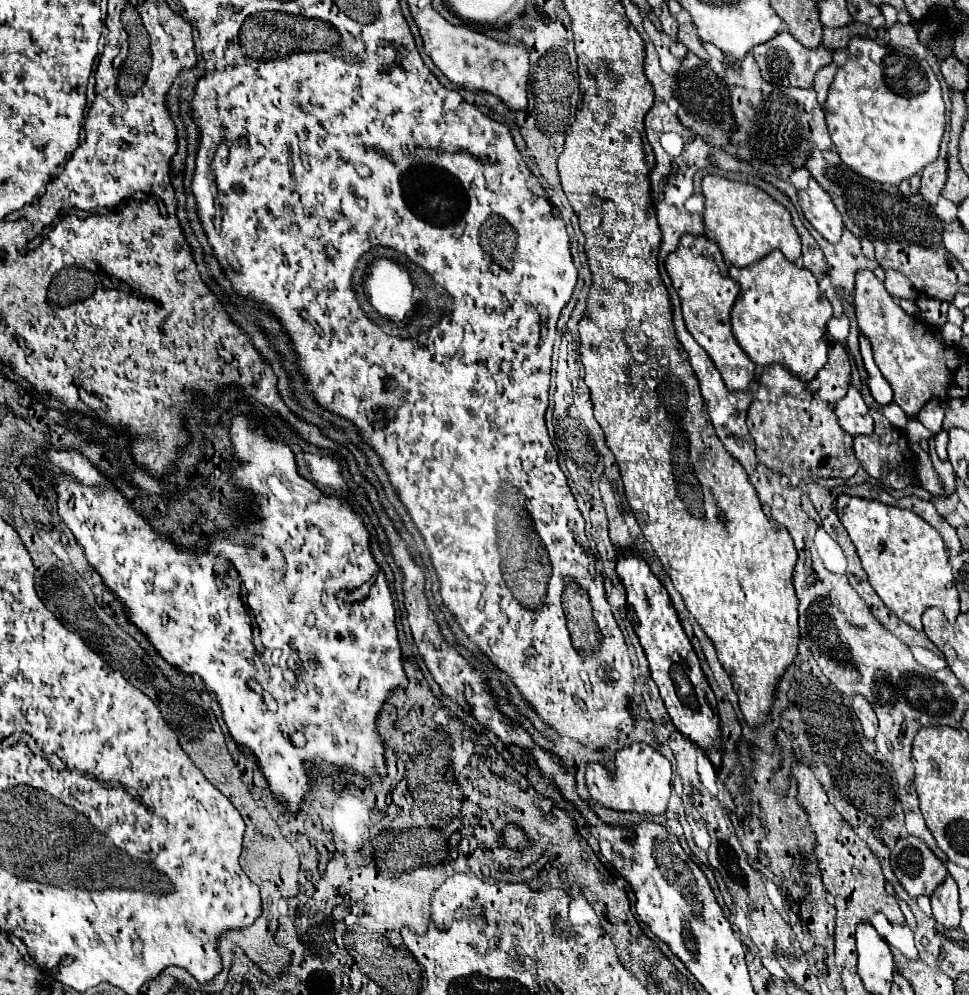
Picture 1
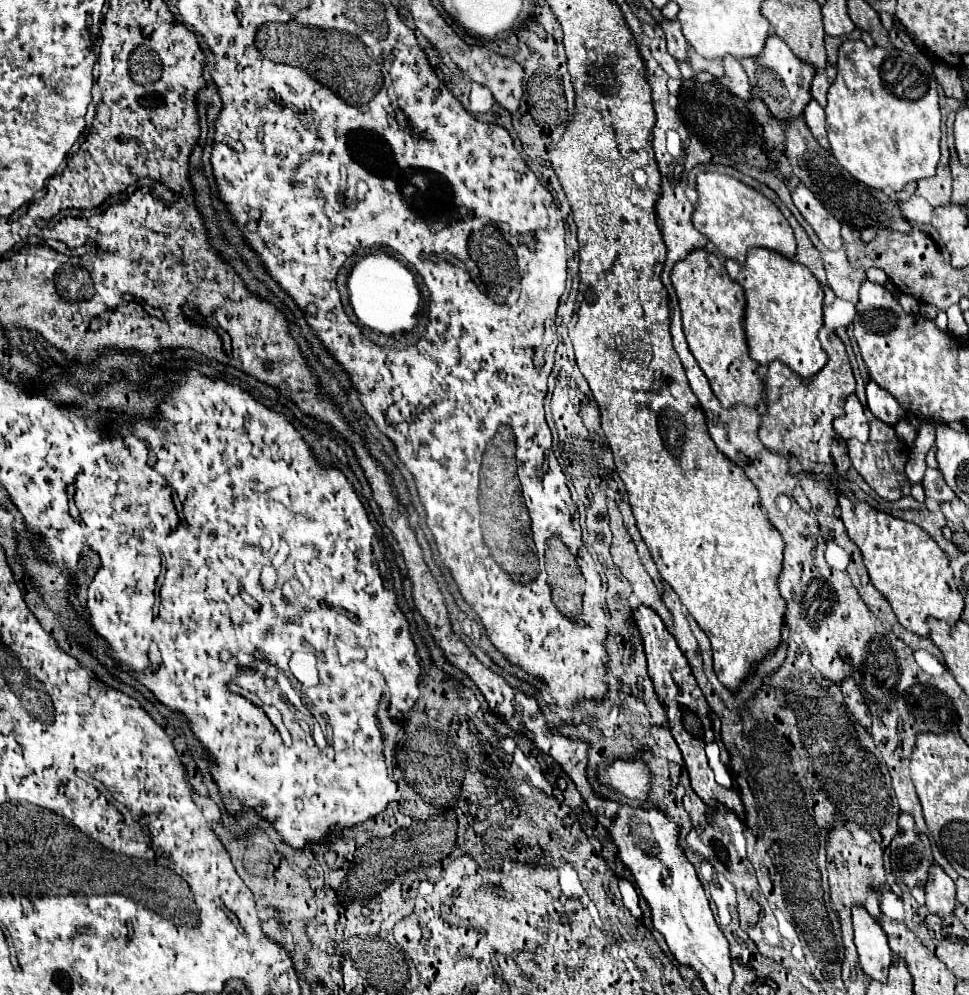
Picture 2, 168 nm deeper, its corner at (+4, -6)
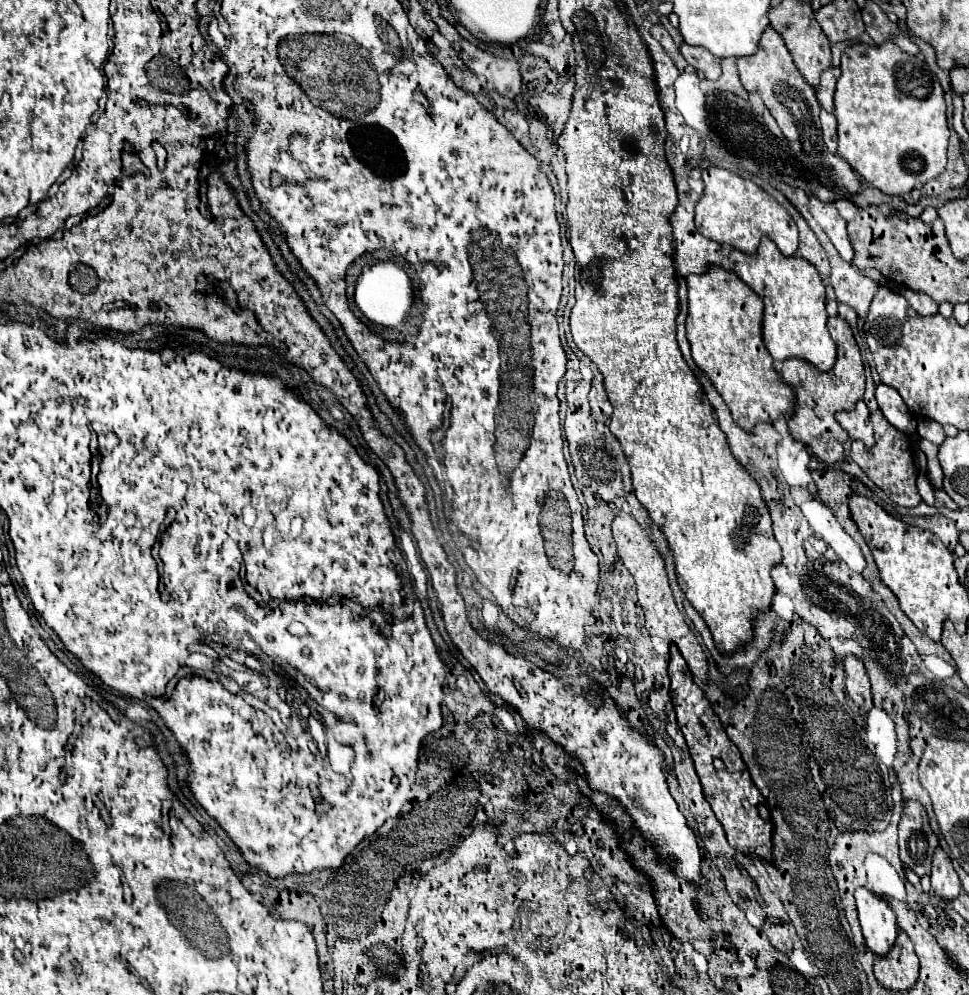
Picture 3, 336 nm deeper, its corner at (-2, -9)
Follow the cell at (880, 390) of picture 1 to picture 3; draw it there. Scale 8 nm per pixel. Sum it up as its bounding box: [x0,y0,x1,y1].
[876,385,916,435]

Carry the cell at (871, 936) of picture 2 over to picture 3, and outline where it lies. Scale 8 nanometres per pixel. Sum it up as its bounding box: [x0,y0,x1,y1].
[854,887,898,957]

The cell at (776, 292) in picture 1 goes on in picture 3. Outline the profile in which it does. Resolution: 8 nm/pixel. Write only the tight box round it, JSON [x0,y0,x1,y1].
[728,237,836,371]

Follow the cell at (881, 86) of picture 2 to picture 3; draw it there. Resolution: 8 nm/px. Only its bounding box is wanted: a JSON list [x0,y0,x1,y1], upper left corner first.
[834,43,948,195]

